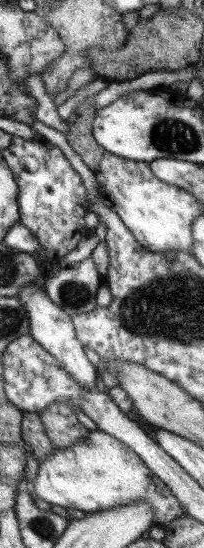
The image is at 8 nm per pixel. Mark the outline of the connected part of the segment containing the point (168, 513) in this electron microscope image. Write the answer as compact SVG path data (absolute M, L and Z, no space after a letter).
M98 429L72 442L72 446L56 449L54 453L46 455L32 480L32 492L36 498L50 505L82 510L86 514L113 510L132 501L148 501L154 512L154 524L162 526L182 518L180 513L186 516L172 490L130 447Z

